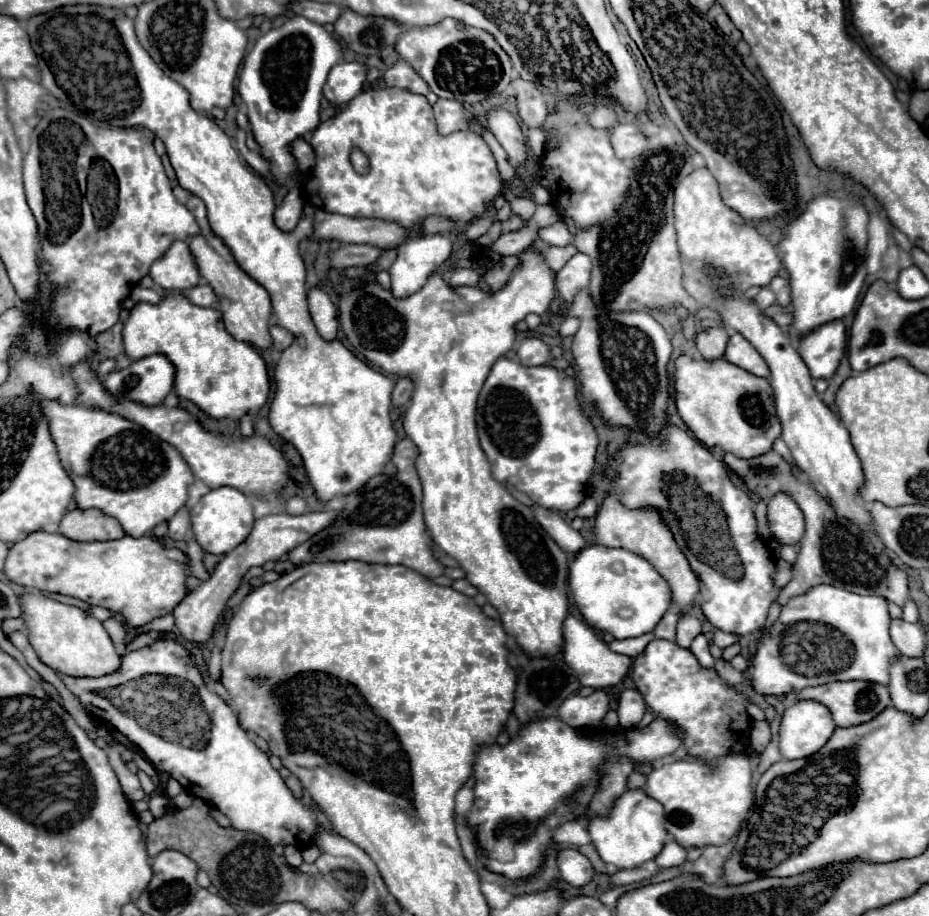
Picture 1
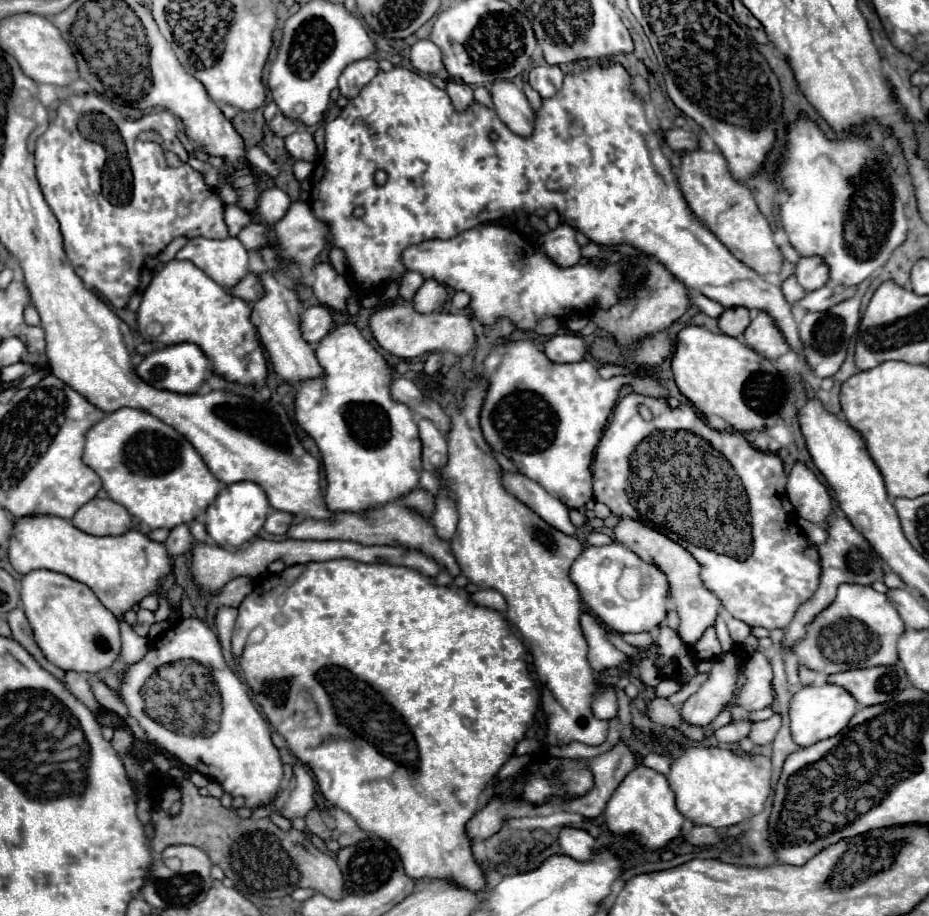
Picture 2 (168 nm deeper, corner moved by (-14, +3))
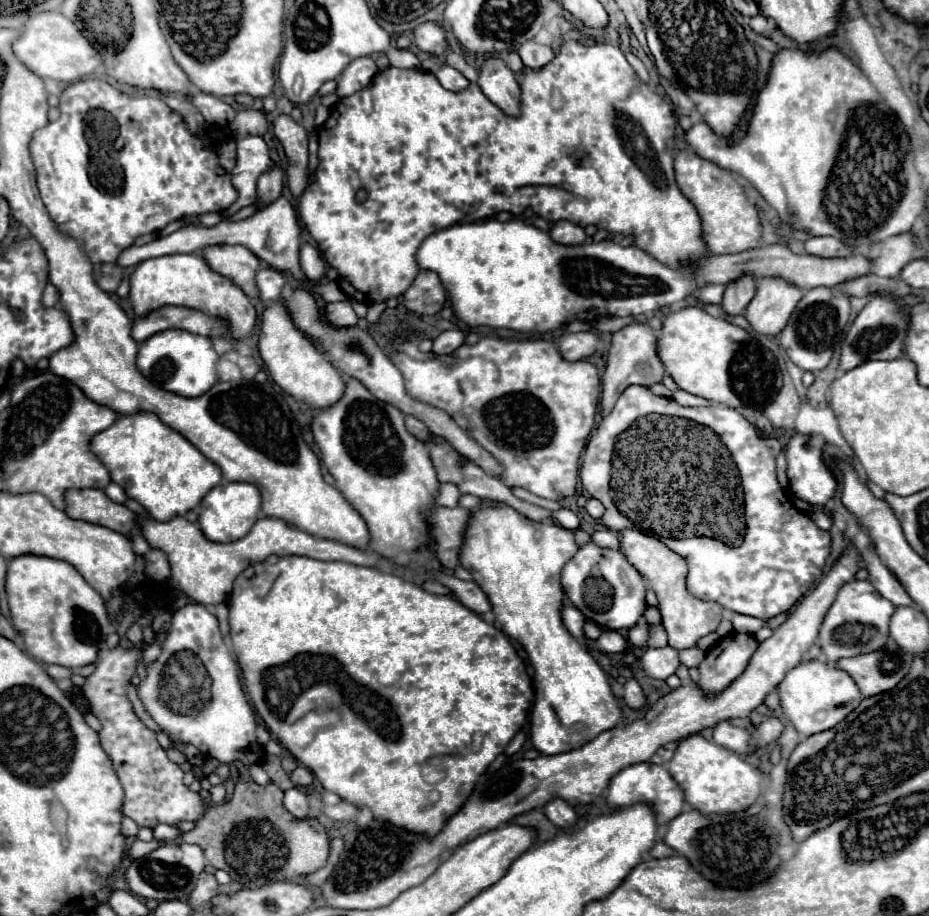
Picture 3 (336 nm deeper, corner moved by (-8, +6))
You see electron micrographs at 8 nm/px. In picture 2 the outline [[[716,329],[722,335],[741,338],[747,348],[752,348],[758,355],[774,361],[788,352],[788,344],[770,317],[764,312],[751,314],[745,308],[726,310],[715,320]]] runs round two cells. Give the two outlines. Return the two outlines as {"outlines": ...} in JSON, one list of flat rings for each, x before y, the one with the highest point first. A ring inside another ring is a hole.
{"outlines":[[[738,308,733,311,726,310,720,318,715,320,715,324,718,324,715,328,719,329,722,335,742,338,743,332,748,328,752,316,753,314,746,311,745,308]],[[757,312,751,317,750,324,743,332,742,342,758,355,774,361,788,352,788,344,770,317,764,312]]]}

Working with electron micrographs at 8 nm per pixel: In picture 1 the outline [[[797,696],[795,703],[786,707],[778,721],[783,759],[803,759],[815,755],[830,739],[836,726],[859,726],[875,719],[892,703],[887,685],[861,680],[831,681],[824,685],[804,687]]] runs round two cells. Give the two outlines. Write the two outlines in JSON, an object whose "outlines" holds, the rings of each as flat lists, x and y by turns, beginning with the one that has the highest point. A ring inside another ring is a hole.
{"outlines":[[[861,680,831,681,824,685,804,687,797,696,797,700,810,699,828,707,832,712,833,722,838,727,859,726,860,723,871,721,892,703,887,685]],[[810,699,796,700,781,714,779,726,779,746,783,759,803,759,815,755,827,743,836,729,832,712,822,703]]]}

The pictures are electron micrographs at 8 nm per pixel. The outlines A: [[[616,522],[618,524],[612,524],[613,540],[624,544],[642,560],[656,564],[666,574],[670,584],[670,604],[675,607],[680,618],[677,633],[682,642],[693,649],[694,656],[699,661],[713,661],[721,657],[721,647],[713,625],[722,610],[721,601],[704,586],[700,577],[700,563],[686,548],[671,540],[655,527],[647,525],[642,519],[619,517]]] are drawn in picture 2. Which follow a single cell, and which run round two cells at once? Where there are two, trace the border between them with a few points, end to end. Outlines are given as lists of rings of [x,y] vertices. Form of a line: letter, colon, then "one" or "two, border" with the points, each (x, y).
A: two, border (712, 625), (701, 634), (692, 647)

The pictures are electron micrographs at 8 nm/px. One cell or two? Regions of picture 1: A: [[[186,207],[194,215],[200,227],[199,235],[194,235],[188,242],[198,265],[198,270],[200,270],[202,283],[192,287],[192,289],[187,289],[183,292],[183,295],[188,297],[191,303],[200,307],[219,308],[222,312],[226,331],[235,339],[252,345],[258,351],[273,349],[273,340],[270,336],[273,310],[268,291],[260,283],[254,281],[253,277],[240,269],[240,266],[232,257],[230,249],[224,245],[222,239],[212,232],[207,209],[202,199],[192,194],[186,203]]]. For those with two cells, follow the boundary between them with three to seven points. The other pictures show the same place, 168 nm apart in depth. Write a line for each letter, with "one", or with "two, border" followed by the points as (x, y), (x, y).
A: two, border (202, 282), (207, 282), (217, 295), (219, 307)

